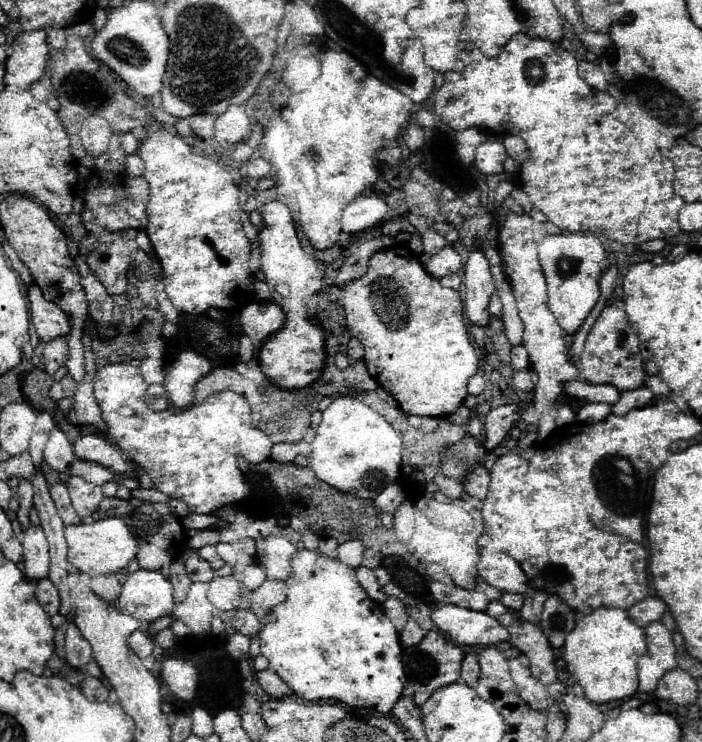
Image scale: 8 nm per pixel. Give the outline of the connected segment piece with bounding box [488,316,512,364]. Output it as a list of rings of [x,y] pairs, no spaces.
[[[492,316],[488,326],[490,326],[490,330],[492,330],[492,342],[494,342],[494,352],[496,352],[496,356],[498,356],[504,364],[508,364],[508,362],[510,362],[510,350],[512,350],[512,346],[510,346],[510,342],[508,342],[506,336],[504,336],[504,324],[502,324],[502,320],[496,318],[496,316]]]

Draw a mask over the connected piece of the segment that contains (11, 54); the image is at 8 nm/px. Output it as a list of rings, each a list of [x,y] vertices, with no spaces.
[[[44,30],[22,32],[14,38],[6,58],[6,88],[28,90],[32,82],[40,80],[50,56],[50,46]]]

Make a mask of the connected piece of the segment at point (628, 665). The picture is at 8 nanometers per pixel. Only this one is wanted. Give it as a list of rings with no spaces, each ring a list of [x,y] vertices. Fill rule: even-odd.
[[[596,608],[594,612],[582,616],[576,628],[568,634],[562,648],[562,660],[566,670],[584,688],[586,698],[594,704],[604,704],[624,700],[638,690],[636,662],[644,652],[644,630],[628,618],[626,610]]]

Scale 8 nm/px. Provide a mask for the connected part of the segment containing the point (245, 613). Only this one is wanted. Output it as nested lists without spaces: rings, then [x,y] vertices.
[[[238,610],[232,616],[232,628],[242,632],[248,638],[254,638],[260,632],[260,620],[254,616],[252,610]]]

